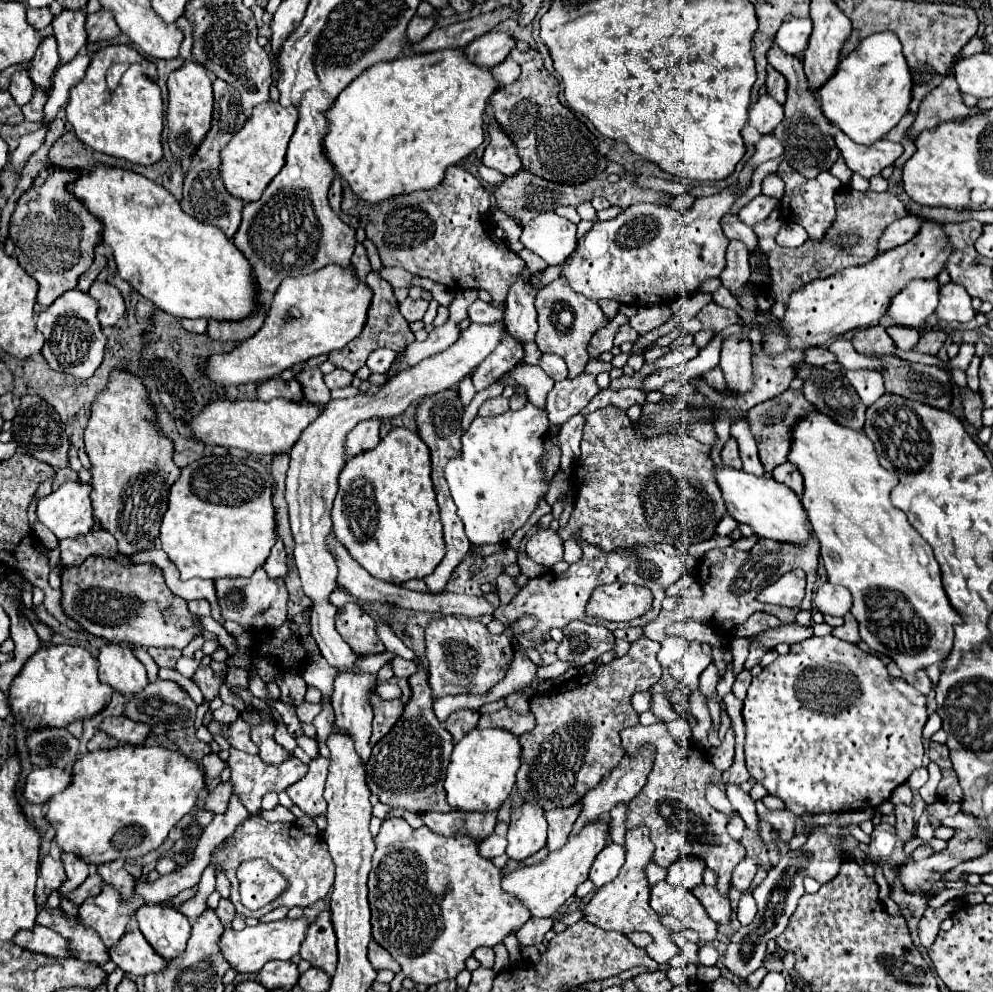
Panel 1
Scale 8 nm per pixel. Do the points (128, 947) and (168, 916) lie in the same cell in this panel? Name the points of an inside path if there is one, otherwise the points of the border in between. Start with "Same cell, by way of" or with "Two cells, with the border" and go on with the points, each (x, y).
Two cells, with the border (134, 921), (137, 922), (137, 926), (146, 938), (146, 941), (160, 955), (169, 960)

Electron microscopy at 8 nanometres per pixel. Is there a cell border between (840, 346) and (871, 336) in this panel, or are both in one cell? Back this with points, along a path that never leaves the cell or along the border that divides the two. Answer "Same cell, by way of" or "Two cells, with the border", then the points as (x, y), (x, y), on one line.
Two cells, with the border (850, 337), (854, 349), (859, 354), (865, 355), (870, 359), (883, 363)

